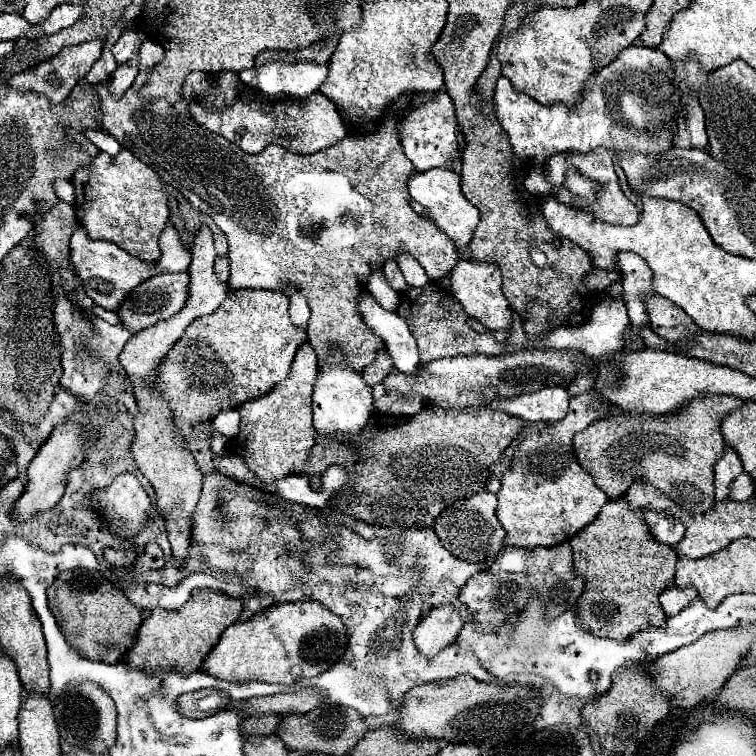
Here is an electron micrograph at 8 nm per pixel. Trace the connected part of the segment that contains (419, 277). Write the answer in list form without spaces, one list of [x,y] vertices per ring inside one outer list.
[[[405,250],[399,252],[395,262],[397,262],[397,266],[399,266],[399,270],[401,270],[401,274],[409,286],[425,286],[427,284],[429,278],[427,278],[425,270],[409,252],[405,252]]]

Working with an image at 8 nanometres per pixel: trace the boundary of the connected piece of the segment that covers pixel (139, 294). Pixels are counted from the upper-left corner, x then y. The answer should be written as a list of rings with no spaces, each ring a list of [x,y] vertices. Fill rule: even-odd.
[[[179,272],[179,274],[159,274],[153,276],[149,280],[145,280],[143,284],[139,284],[137,288],[133,288],[125,300],[119,304],[119,308],[115,310],[115,314],[121,318],[121,324],[131,330],[131,332],[139,332],[143,328],[153,326],[159,320],[167,320],[173,314],[177,314],[185,300],[187,300],[187,288],[189,288],[189,274],[187,272]]]

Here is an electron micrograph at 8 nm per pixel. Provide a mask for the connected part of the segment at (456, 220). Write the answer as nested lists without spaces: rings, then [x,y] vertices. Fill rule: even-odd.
[[[431,168],[427,172],[415,172],[409,180],[407,180],[407,188],[409,194],[415,202],[423,204],[425,210],[429,212],[431,220],[451,238],[455,240],[455,244],[459,248],[463,248],[465,244],[471,242],[473,238],[473,230],[479,224],[479,210],[467,202],[467,198],[461,194],[459,188],[459,174],[455,174],[449,168]]]

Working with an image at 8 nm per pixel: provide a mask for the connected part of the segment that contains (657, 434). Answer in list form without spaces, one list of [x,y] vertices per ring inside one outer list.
[[[713,394],[689,402],[673,416],[633,416],[617,410],[589,424],[589,428],[575,436],[575,456],[581,468],[593,476],[595,484],[611,500],[623,496],[629,482],[647,482],[655,490],[665,492],[665,496],[683,506],[683,510],[703,514],[713,506],[713,466],[717,500],[729,498],[729,484],[743,472],[737,452],[729,446],[725,448],[725,440],[719,432],[723,418],[741,404],[741,398]]]

